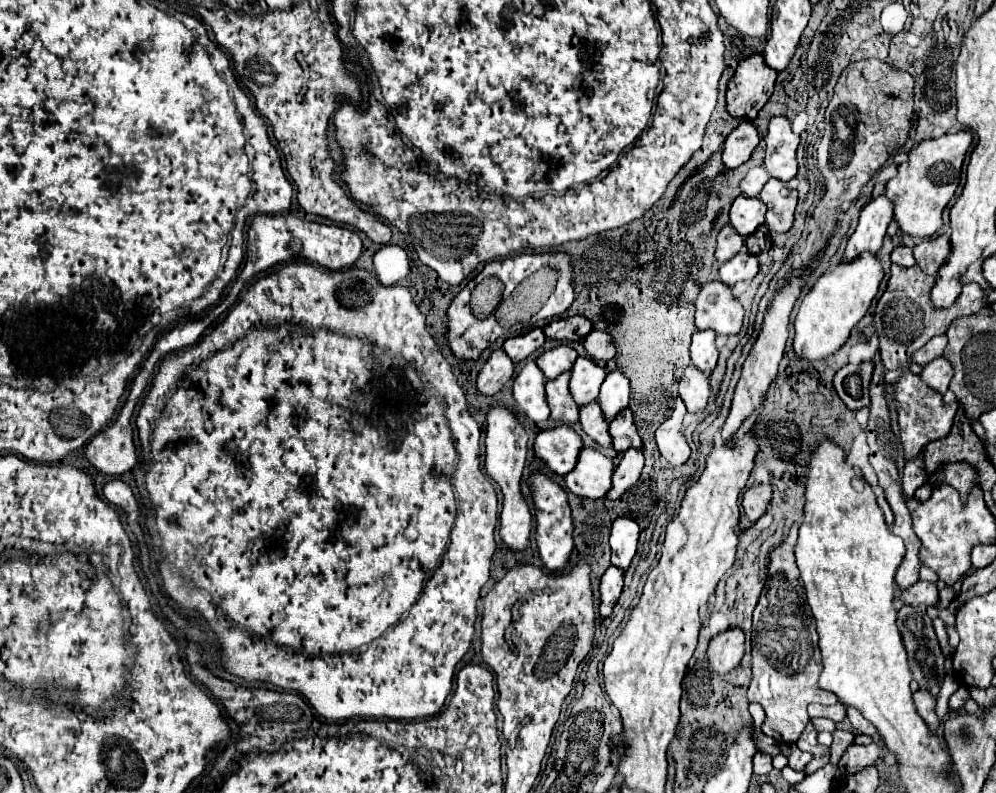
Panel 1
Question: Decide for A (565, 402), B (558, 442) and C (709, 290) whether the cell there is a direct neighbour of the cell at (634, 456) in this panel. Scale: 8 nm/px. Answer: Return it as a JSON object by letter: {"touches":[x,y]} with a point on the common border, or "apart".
{"A":"apart","B":"apart","C":"apart"}

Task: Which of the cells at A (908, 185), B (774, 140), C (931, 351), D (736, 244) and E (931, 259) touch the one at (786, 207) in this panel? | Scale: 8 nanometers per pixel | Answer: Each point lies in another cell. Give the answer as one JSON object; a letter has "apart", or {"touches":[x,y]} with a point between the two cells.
{"A":"apart","B":{"touches":[778,178]},"C":"apart","D":"apart","E":"apart"}

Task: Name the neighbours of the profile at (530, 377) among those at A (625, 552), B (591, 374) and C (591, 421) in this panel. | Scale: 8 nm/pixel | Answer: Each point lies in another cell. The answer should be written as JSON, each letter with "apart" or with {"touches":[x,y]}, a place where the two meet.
{"A":"apart","B":"apart","C":"apart"}

